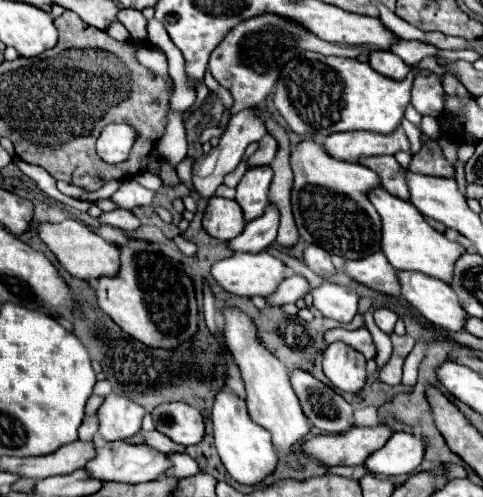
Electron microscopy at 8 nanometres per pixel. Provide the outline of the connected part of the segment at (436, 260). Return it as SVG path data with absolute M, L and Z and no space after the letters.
M381 186L371 190L369 200L381 216L381 222L383 222L381 248L383 248L383 254L387 256L387 260L391 262L391 266L395 270L423 272L427 276L433 276L433 278L439 278L439 280L451 284L451 274L453 274L453 268L455 268L455 260L459 260L459 254L465 254L467 250L461 244L455 244L455 242L447 240L435 228L431 228L425 222L425 218L421 216L421 212L411 202L399 200L397 196L389 194Z

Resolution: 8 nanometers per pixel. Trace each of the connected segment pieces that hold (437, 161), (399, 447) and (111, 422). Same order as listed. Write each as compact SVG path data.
M437 142L423 144L423 148L413 156L409 164L409 172L423 176L439 176L439 178L455 178L455 168L443 156Z
M395 432L379 452L373 452L365 462L365 470L373 476L411 474L421 464L425 440L409 432Z
M111 392L105 396L103 404L97 410L99 434L107 442L131 438L141 430L143 414L145 414L143 406L135 404L133 400L127 400L125 396Z

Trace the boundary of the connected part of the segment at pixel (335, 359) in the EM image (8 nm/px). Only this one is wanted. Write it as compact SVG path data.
M333 342L323 352L323 372L331 384L345 392L359 392L365 384L365 360L343 342Z

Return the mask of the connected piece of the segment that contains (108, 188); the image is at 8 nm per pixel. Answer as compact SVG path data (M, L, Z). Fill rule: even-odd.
M111 181L107 182L102 188L99 190L88 193L83 193L83 196L79 196L82 201L95 201L101 198L109 199L113 193L115 193L119 187L121 186L121 181Z

